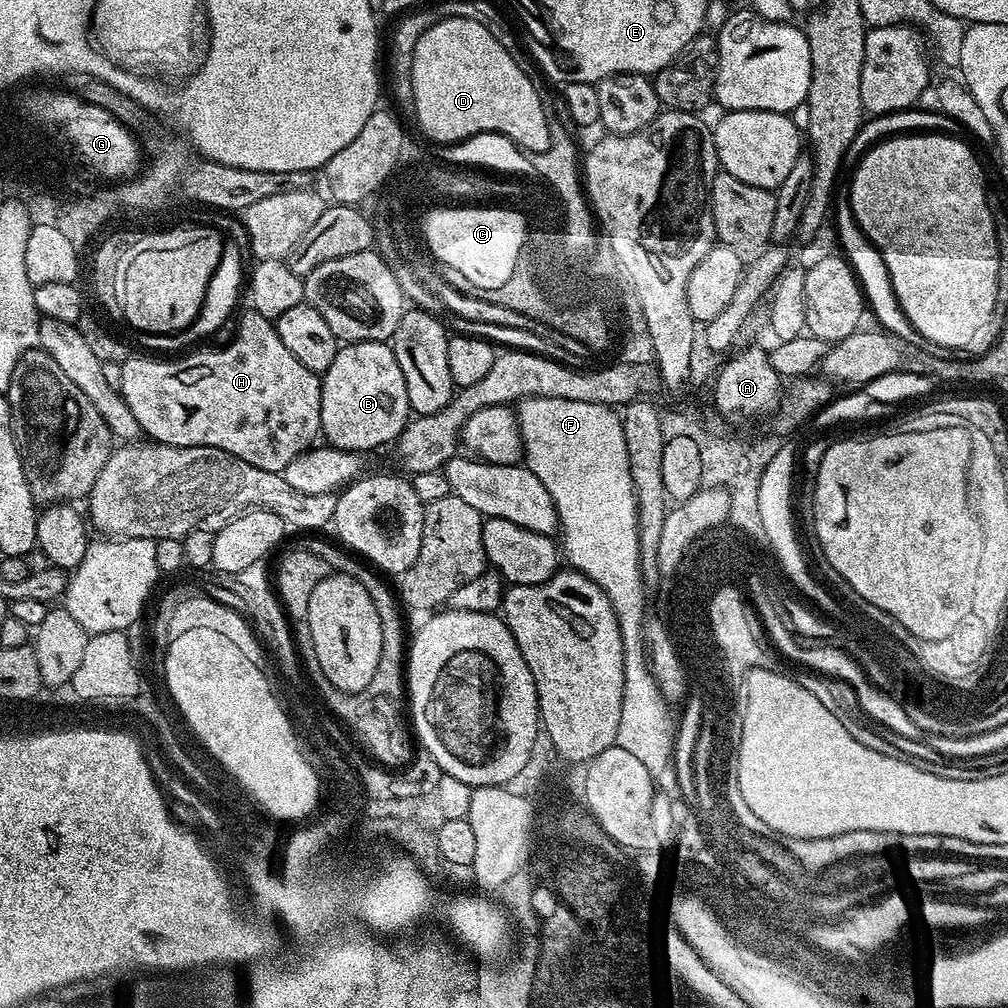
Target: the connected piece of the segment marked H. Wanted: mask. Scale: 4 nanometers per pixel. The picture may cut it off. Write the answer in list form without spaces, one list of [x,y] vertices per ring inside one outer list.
[[[254,310],[247,311],[240,316],[240,325],[236,328],[236,337],[232,344],[218,349],[217,352],[196,352],[193,356],[182,357],[181,360],[155,360],[157,357],[152,354],[129,355],[122,363],[122,382],[118,391],[126,406],[130,406],[130,410],[138,418],[140,431],[149,441],[170,446],[214,446],[218,450],[234,454],[234,458],[242,458],[242,462],[250,462],[250,466],[258,466],[258,470],[283,473],[284,468],[290,466],[290,462],[294,462],[298,454],[313,447],[321,435],[321,377],[309,371],[302,362],[298,362],[298,358],[294,358],[294,354],[290,354],[290,350],[286,350],[282,338],[278,338],[278,330],[273,321]]]

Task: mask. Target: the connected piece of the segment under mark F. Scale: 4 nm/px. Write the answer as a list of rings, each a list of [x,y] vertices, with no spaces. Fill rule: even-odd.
[[[530,396],[518,404],[518,419],[520,422],[520,437],[524,442],[523,463],[534,474],[538,474],[538,482],[546,486],[548,500],[556,507],[556,516],[560,519],[560,528],[564,531],[564,544],[562,540],[562,556],[569,565],[575,566],[579,571],[589,575],[599,584],[601,590],[610,598],[614,606],[614,614],[618,618],[618,626],[622,634],[622,658],[624,659],[624,689],[622,690],[622,709],[625,711],[625,721],[616,721],[616,743],[615,747],[627,750],[632,757],[638,758],[646,770],[650,770],[653,778],[660,778],[672,767],[672,745],[674,743],[674,716],[671,716],[670,705],[664,699],[663,694],[658,690],[658,682],[654,682],[654,674],[648,669],[648,653],[644,642],[644,587],[646,581],[643,572],[640,570],[640,543],[638,542],[638,510],[636,509],[636,491],[630,474],[630,458],[626,448],[626,438],[622,432],[622,419],[615,407],[606,404],[595,404],[594,402],[574,402],[570,398],[550,398],[549,396]]]

